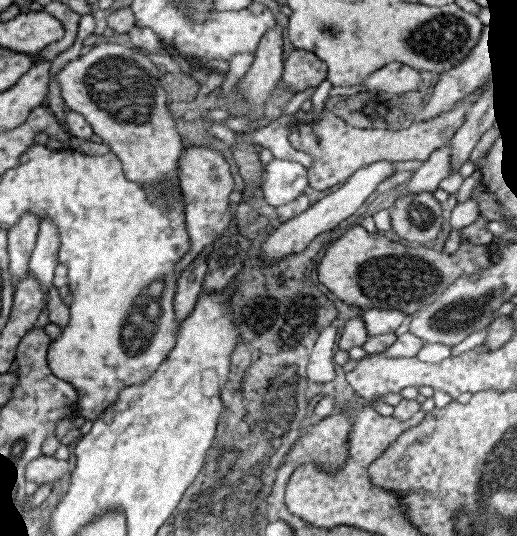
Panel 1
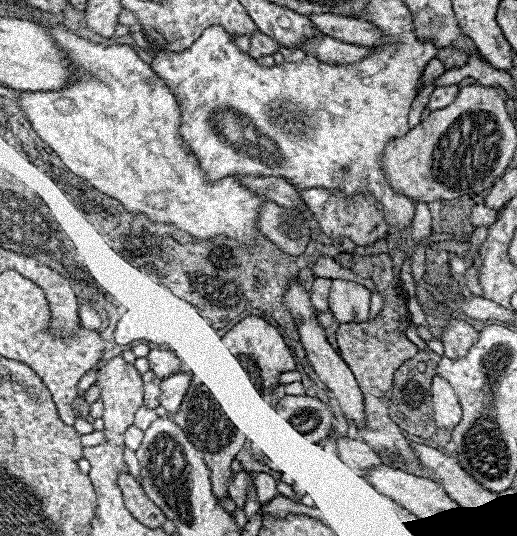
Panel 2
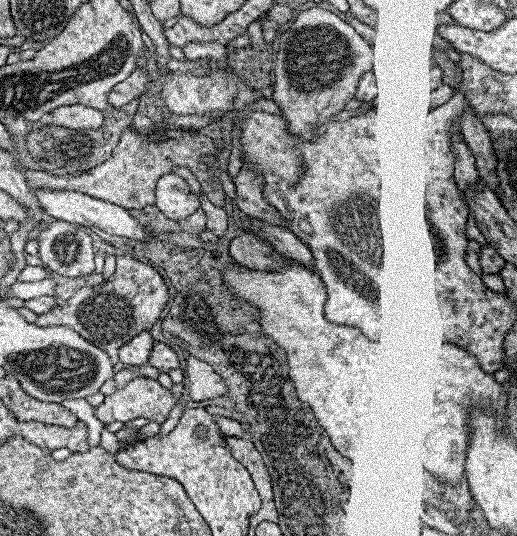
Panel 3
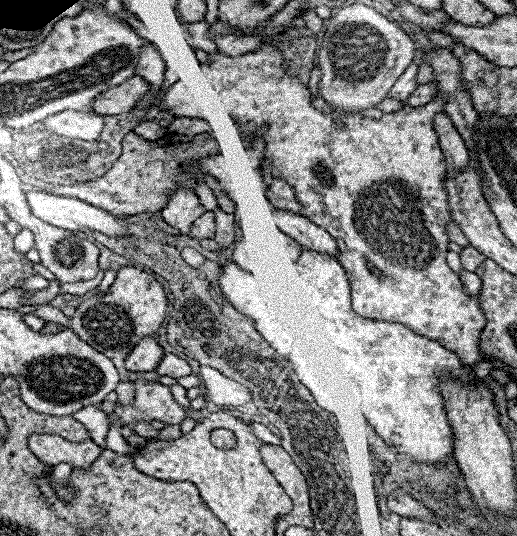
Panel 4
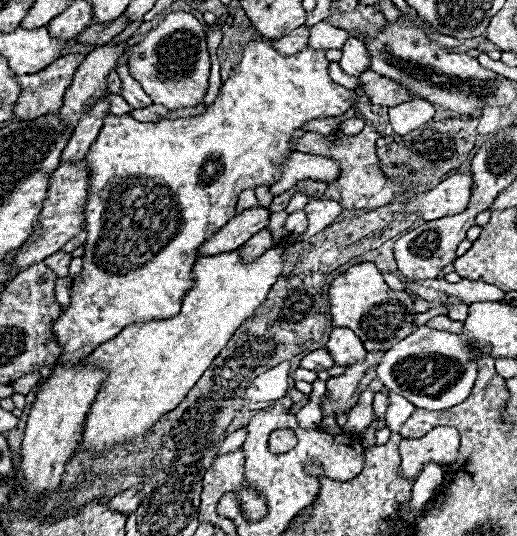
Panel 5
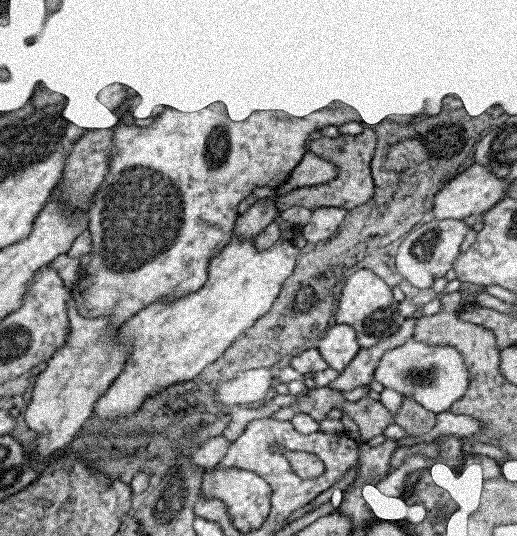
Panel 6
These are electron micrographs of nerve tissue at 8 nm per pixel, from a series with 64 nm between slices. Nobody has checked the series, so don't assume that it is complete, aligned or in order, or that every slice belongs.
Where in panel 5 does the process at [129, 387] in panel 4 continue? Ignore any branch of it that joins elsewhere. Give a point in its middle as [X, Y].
[358, 420]

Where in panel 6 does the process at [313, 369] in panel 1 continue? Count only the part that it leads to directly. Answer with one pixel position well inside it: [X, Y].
[251, 387]

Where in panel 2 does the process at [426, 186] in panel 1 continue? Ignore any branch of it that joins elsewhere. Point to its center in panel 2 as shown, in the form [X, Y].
[354, 454]

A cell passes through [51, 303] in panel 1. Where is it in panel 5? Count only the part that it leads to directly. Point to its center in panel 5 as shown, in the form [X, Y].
[59, 263]

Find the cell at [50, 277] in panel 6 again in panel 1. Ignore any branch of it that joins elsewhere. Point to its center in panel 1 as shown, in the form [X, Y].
[40, 401]

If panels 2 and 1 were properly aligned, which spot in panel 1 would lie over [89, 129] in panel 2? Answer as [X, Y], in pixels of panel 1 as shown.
[157, 464]

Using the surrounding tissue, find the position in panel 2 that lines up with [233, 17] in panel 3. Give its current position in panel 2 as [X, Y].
[509, 229]

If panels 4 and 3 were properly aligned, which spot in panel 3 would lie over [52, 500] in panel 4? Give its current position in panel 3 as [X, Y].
[49, 490]

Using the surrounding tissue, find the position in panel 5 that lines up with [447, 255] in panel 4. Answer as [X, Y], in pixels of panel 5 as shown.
[80, 259]

